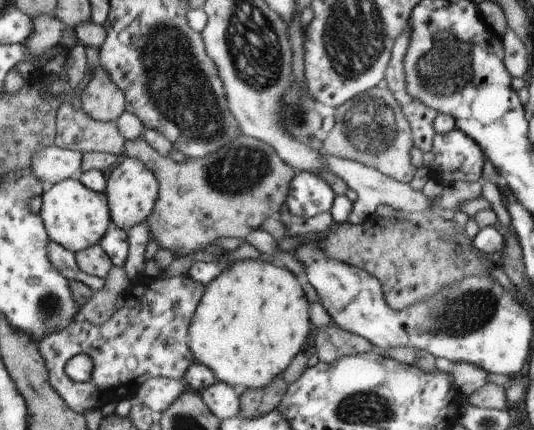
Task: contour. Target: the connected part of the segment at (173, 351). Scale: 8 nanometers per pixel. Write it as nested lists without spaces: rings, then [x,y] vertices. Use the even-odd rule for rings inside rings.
[[[188,274],[176,275],[170,278],[156,277],[150,284],[142,284],[135,280],[128,286],[124,304],[113,313],[104,324],[93,325],[88,321],[76,319],[62,330],[38,340],[37,348],[44,357],[45,367],[50,374],[50,384],[54,390],[75,413],[84,414],[87,410],[99,408],[107,402],[118,402],[132,398],[137,388],[154,377],[166,377],[172,380],[182,380],[184,371],[194,360],[189,347],[189,324],[193,320],[194,311],[204,294],[205,286],[192,280]],[[87,354],[93,362],[91,377],[83,383],[70,380],[65,373],[65,364],[74,355]]]

